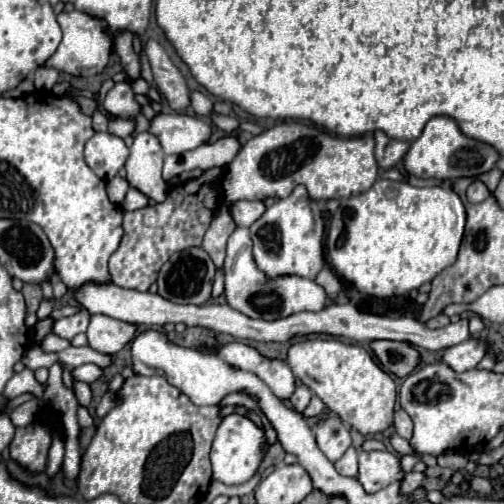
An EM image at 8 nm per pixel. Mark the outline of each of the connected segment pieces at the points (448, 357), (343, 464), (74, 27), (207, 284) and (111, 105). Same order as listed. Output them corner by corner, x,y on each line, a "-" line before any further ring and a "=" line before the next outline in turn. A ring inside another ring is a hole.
467,339
465,343
453,345
449,349
445,349
443,353
443,361
457,373
475,369
479,365
479,361
487,355
487,351
491,349
491,343
487,339
=
349,447
345,451
345,455
333,463
337,473
339,475
345,475
345,477
357,477
357,451
355,447
=
63,11
57,15
57,21
63,29
63,41
57,47
57,51
53,53
53,57
47,59
47,67
55,67
57,71
65,71
69,75
81,75
81,77
91,77
91,75
99,75
111,57
111,49
113,49
113,39
109,39
109,35
105,35
105,23
101,23
101,19
93,19
93,15
85,15
83,11
=
201,247
175,253
159,271
159,295
173,303
203,305
211,297
215,265
=
127,81
115,83
111,87
111,91
107,93
107,97
103,101
103,107
121,119
135,117
139,113
139,103
133,99
133,91
131,91
131,85

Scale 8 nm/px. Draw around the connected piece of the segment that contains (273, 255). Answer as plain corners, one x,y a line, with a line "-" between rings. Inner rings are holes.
297,185
289,197
275,201
251,225
253,259
257,263
257,269
263,271
267,279
277,279
281,275
315,279
317,273
325,267
323,233
325,233
325,223
319,203
309,197
305,187

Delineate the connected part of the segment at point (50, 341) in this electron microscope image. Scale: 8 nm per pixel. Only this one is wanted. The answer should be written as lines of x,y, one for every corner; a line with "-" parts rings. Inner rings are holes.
47,333
47,335
41,339
41,343
39,343
39,347
41,347
45,353
59,353
59,351
67,349
69,345
71,345
71,341
61,339
59,335
53,335
53,333

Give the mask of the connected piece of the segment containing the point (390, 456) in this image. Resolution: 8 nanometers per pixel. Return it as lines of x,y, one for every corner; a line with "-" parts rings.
371,451
359,453
359,483
367,493
377,493
389,483
397,483
405,477
401,471
401,457
391,451

